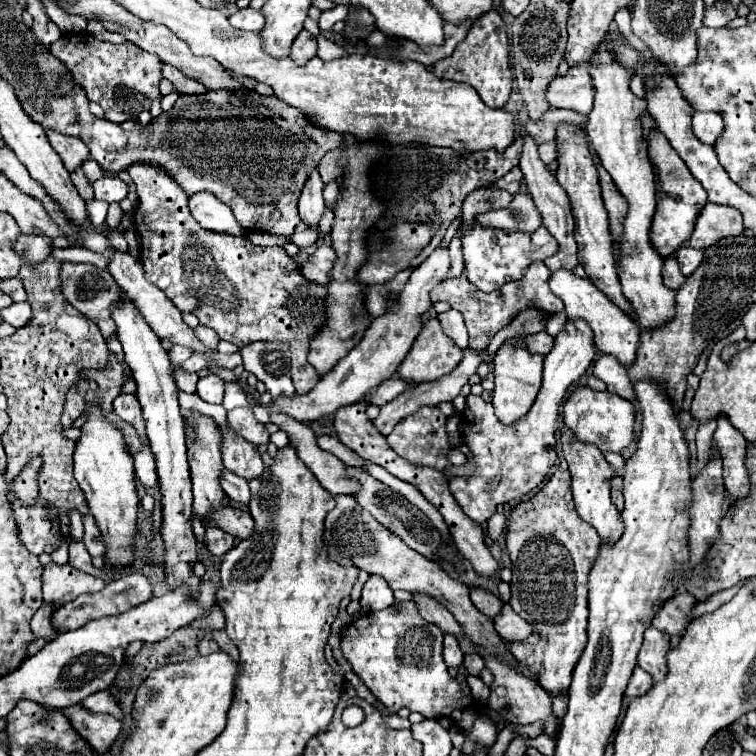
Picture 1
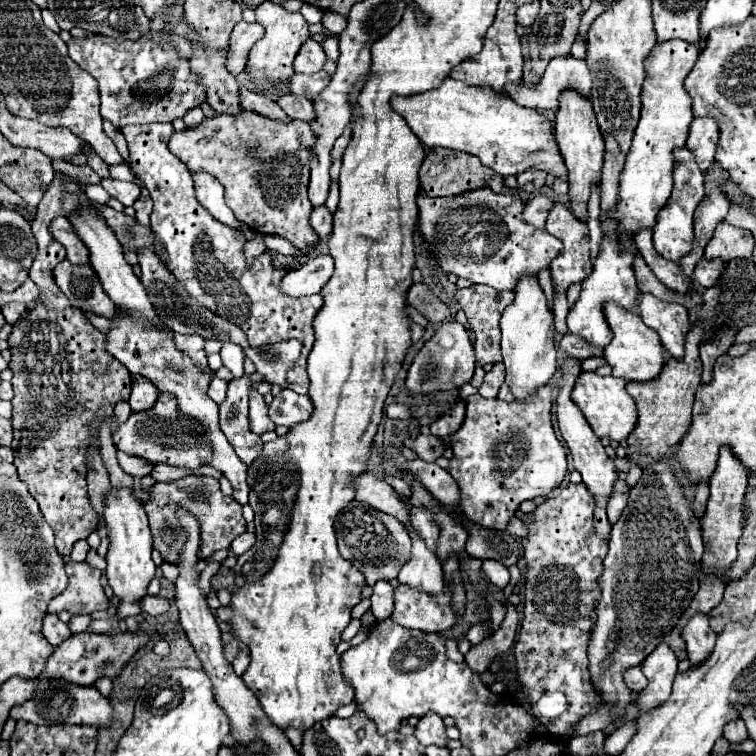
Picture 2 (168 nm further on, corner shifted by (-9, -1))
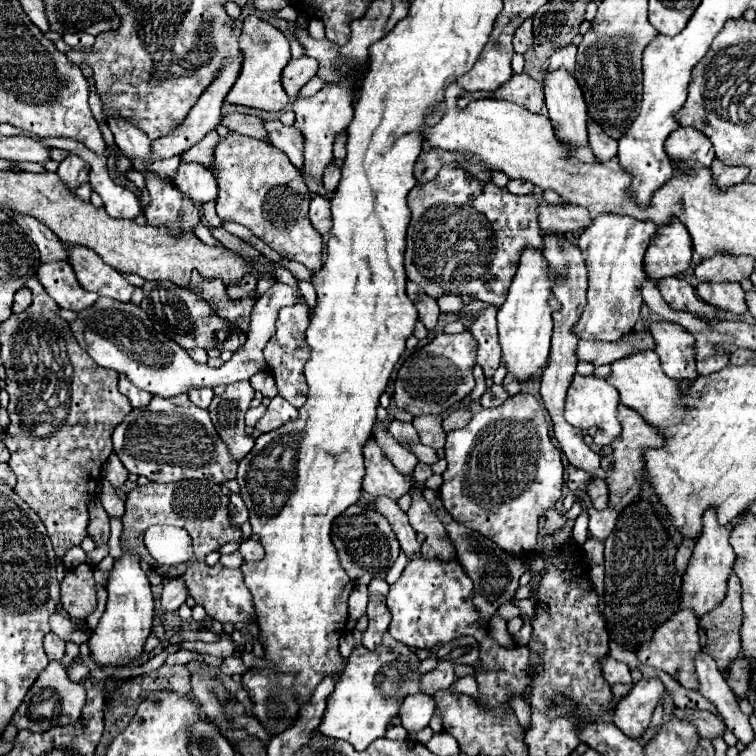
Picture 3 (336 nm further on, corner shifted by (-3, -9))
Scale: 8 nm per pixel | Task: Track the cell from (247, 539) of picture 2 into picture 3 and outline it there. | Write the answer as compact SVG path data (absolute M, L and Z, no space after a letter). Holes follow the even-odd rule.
M244 540L240 544L240 552L244 556L244 560L262 560L264 558L264 548L258 540Z

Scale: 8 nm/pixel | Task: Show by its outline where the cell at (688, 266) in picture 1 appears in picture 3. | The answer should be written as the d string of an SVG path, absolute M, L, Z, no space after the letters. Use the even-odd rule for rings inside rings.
M702 282L698 286L698 296L720 310L732 312L732 314L744 314L746 312L746 302L744 302L744 290L740 284L730 284L730 282Z

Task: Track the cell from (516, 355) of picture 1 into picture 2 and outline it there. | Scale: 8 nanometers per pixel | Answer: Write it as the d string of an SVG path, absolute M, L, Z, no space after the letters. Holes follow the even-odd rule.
M526 276L516 286L514 302L502 312L502 358L506 366L506 384L514 400L528 400L534 390L546 386L556 372L554 318L536 276Z

